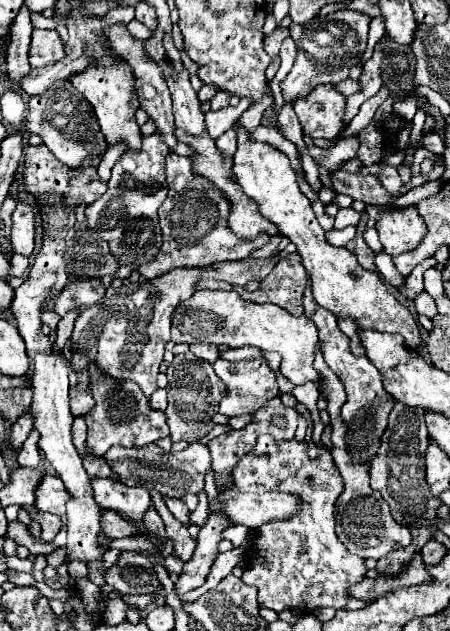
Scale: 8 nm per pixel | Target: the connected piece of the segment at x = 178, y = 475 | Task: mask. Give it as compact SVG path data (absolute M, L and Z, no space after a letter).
M191 443L187 449L181 453L163 453L155 445L147 447L111 447L103 455L111 467L115 467L115 473L119 473L119 481L131 487L147 487L149 491L161 491L165 497L171 499L181 499L187 493L199 495L205 485L205 475L211 469L211 451L207 445L201 443Z

